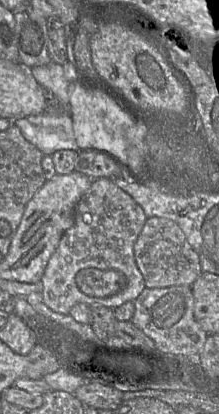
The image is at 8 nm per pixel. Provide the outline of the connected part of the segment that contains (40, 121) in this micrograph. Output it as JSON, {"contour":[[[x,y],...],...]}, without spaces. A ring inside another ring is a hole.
{"contour":[[[51,61],[43,66],[34,66],[31,71],[47,93],[48,107],[40,114],[28,116],[28,121],[42,127],[62,129],[70,139],[75,139],[70,115],[69,83],[65,78],[63,66]]]}

